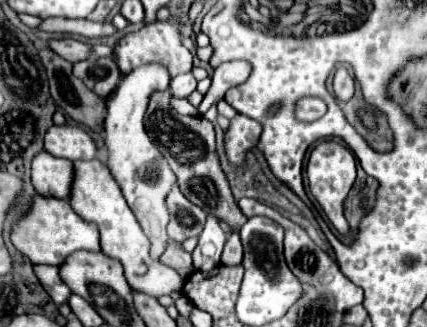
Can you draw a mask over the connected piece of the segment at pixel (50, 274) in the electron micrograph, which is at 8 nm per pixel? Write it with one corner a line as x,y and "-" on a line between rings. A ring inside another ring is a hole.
35,266
35,274
37,278
41,280
41,286
45,288
45,292
53,298
53,302
57,306
65,304
71,296
71,290
69,286
61,280
59,276
59,268
53,268
53,266

